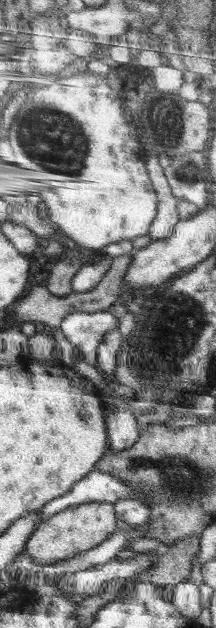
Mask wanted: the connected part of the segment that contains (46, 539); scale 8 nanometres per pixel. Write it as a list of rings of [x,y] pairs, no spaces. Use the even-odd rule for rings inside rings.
[[[89,502],[64,509],[35,528],[24,551],[37,566],[51,566],[72,559],[83,551],[91,550],[92,547],[105,542],[117,531],[115,514],[113,505],[107,502]]]

